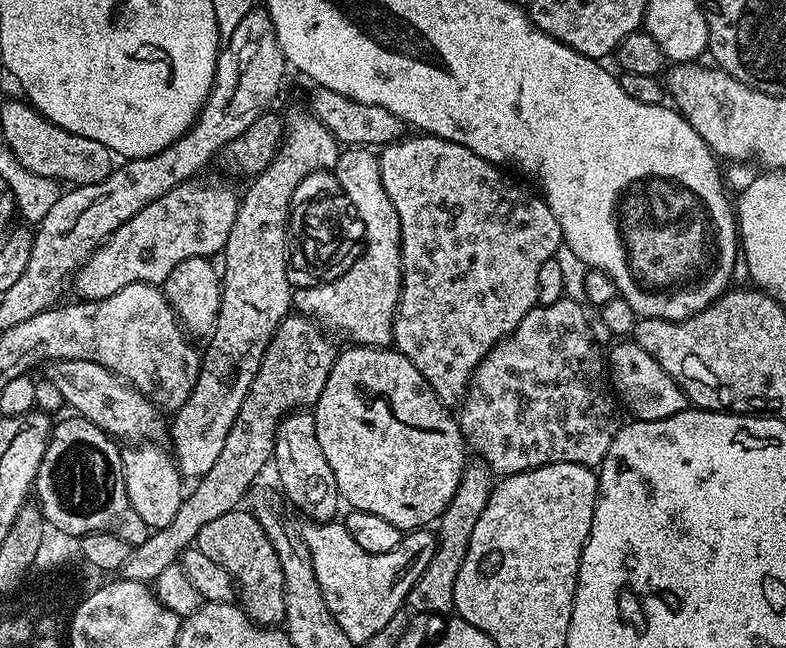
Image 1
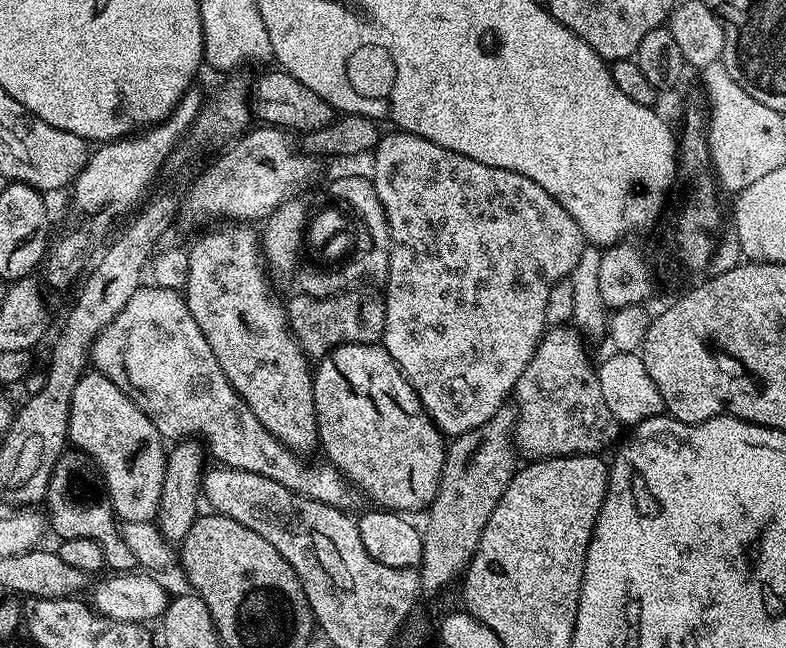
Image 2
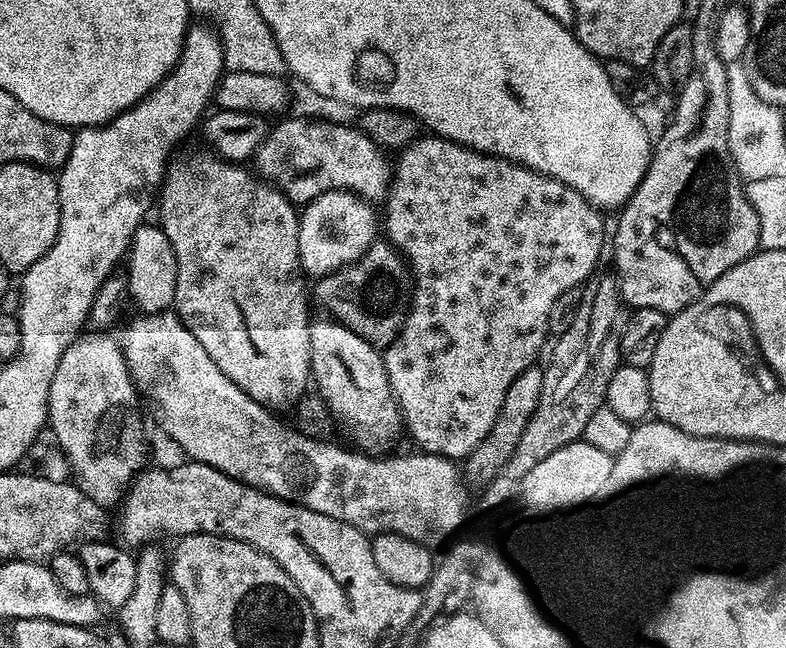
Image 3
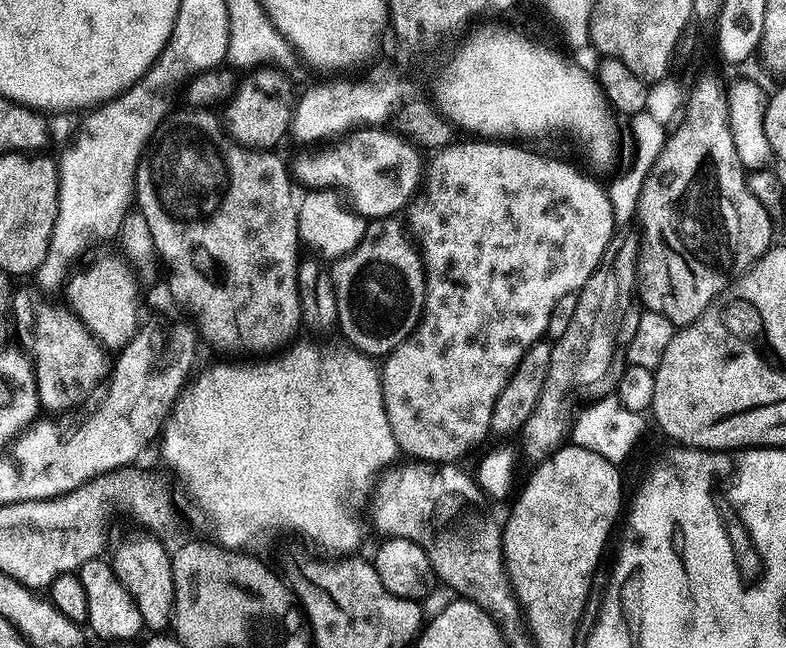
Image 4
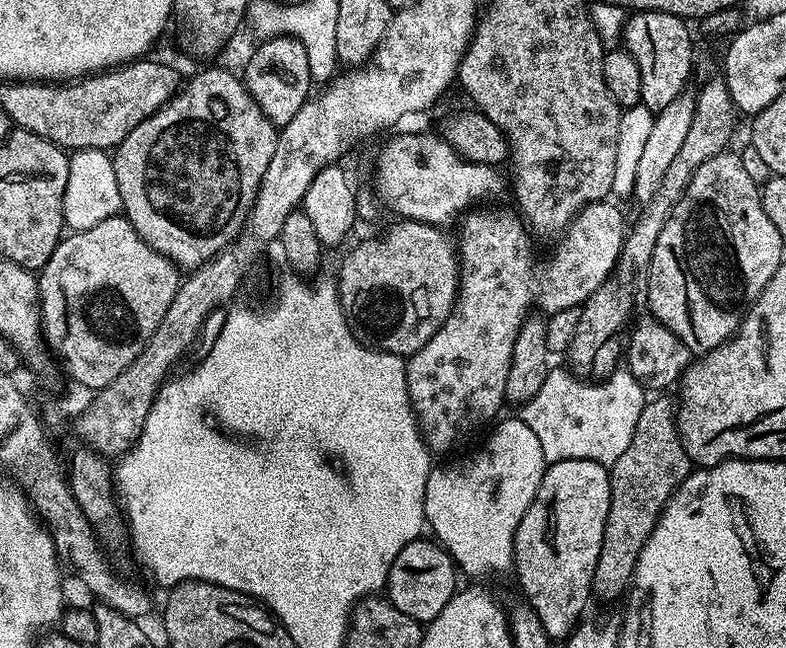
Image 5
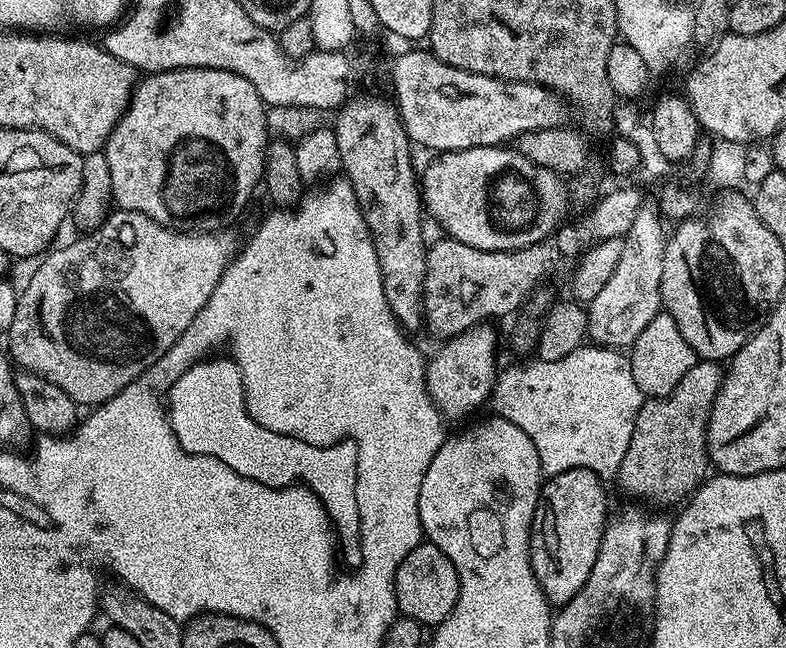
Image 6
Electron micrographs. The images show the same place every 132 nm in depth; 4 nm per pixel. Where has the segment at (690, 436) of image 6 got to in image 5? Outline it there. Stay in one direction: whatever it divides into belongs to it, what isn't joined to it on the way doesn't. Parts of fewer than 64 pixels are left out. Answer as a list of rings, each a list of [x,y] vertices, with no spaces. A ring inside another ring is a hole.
[[[667,395],[657,396],[660,396],[657,400],[649,399],[642,414],[638,414],[634,438],[630,438],[630,446],[626,446],[622,458],[610,465],[610,514],[606,514],[598,566],[594,566],[592,596],[595,599],[614,600],[627,593],[628,585],[632,583],[632,571],[638,562],[638,554],[642,554],[646,538],[664,513],[676,487],[694,468],[680,441],[680,427],[676,424],[677,405],[664,397]]]

